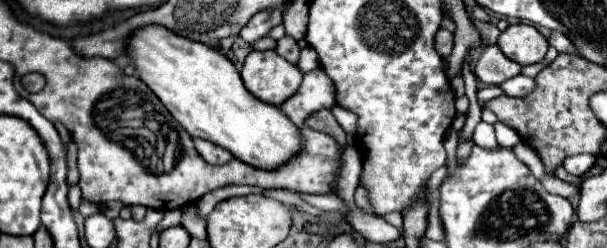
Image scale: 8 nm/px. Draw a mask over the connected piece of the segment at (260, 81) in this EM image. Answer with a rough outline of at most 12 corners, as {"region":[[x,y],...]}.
{"region":[[251,51],[243,83],[281,105],[303,73],[277,51]]}

